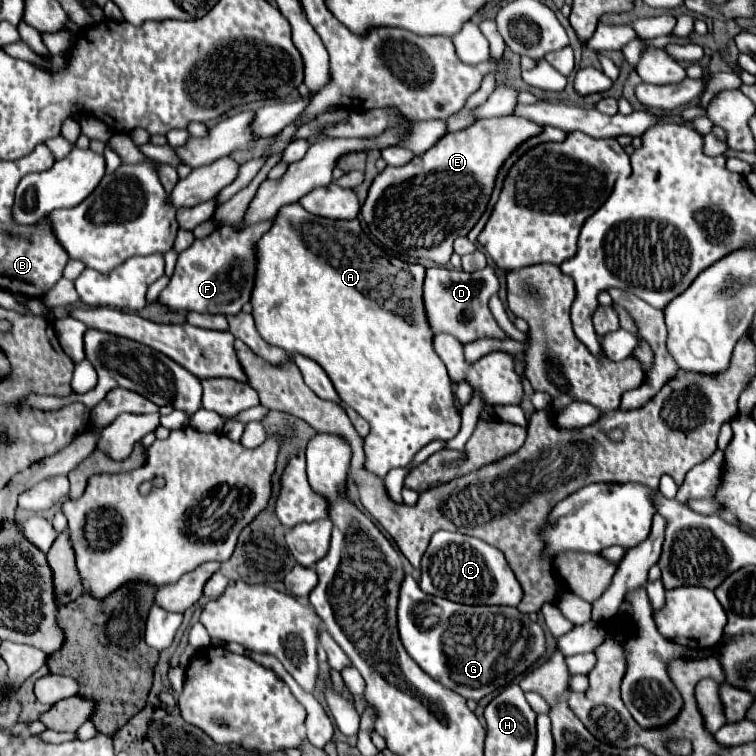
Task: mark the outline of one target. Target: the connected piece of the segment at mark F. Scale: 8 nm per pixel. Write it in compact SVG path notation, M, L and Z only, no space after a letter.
M258 223L242 231L232 231L228 225L218 227L210 237L196 239L184 253L178 255L174 275L160 293L158 303L168 311L196 311L236 315L250 301L254 285L254 245L270 229L272 223Z

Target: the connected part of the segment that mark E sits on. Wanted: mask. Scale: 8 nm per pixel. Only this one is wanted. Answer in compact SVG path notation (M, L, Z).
M514 115L476 119L470 127L440 137L434 147L416 155L406 165L388 165L374 177L362 205L362 217L370 233L402 261L430 259L446 265L452 255L452 241L468 235L486 211L496 173L504 159L522 141L540 131L540 125Z

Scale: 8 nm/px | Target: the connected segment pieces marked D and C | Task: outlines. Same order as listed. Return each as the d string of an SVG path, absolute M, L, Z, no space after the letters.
M450 265L426 269L424 307L430 329L434 331L434 335L450 333L458 337L462 345L484 337L502 339L502 341L508 339L508 335L502 331L502 327L488 309L488 299L496 293L498 293L498 277L494 275L492 267L484 267L482 271L474 271L474 273L466 273Z
M436 531L430 547L426 549L424 557L422 557L422 565L420 565L420 587L422 591L426 591L428 595L438 595L438 597L446 597L454 603L464 603L464 605L510 605L516 607L522 599L522 589L512 573L512 569L508 567L502 551L498 551L496 547L476 539L476 537L468 537L462 533L450 533L450 531Z

